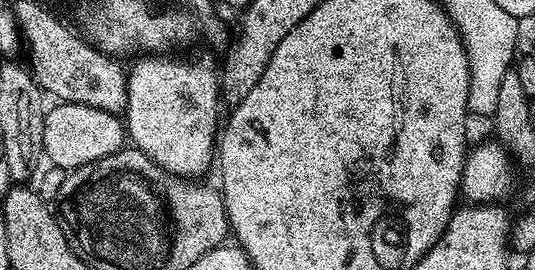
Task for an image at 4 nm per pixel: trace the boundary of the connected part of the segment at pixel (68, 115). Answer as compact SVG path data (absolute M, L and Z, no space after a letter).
M58 102L57 107L50 106L45 112L42 150L44 156L50 159L57 167L62 167L62 172L74 171L76 167L87 165L91 161L99 161L103 157L111 157L111 153L120 151L127 143L127 128L118 116L107 113L103 109L91 109L91 105L75 105L74 103Z

